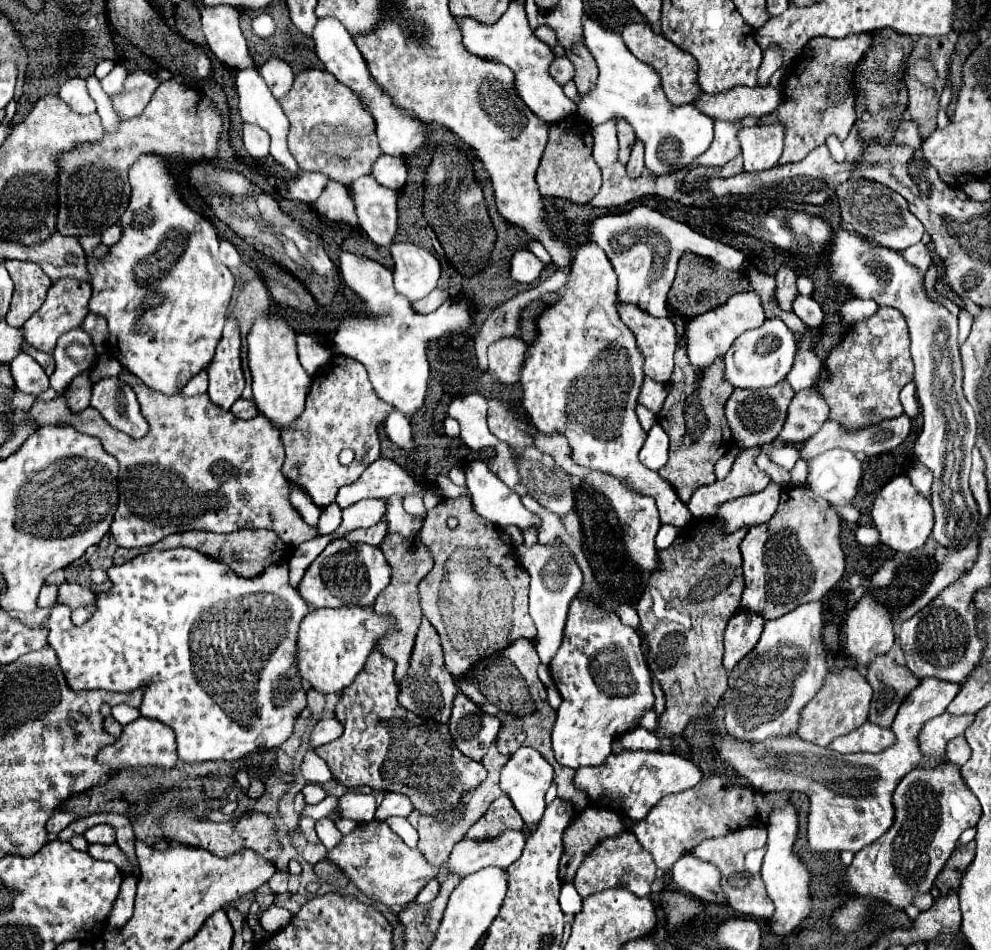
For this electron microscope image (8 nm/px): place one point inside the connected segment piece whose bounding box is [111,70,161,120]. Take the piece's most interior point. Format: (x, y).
(139, 87)

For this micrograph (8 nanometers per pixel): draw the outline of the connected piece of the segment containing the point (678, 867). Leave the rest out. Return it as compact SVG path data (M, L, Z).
M685 854L673 864L671 876L681 890L701 900L725 902L725 896L719 886L719 872L717 868L713 868L713 864L705 864L691 854Z

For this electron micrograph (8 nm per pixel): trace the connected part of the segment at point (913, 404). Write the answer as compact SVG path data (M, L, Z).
M913 382L905 384L905 388L901 390L901 404L903 404L903 410L909 418L915 418L919 414L917 412L917 390L915 390Z

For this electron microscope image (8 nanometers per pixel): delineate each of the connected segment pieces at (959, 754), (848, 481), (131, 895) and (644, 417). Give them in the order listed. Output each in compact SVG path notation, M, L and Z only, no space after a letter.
M965 738L949 740L949 744L947 744L947 762L961 768L969 758L971 758L971 748L969 748Z
M833 448L807 460L807 486L833 506L851 504L861 480L861 462L853 452Z
M125 874L122 879L117 900L113 902L113 908L107 916L107 924L111 928L121 928L129 922L133 916L133 900L135 900L135 888L137 888L137 878L131 874Z
M637 406L637 416L639 416L639 422L641 422L641 426L643 426L643 430L651 430L651 426L657 422L655 420L655 414L651 412L651 410L647 410L645 406Z

